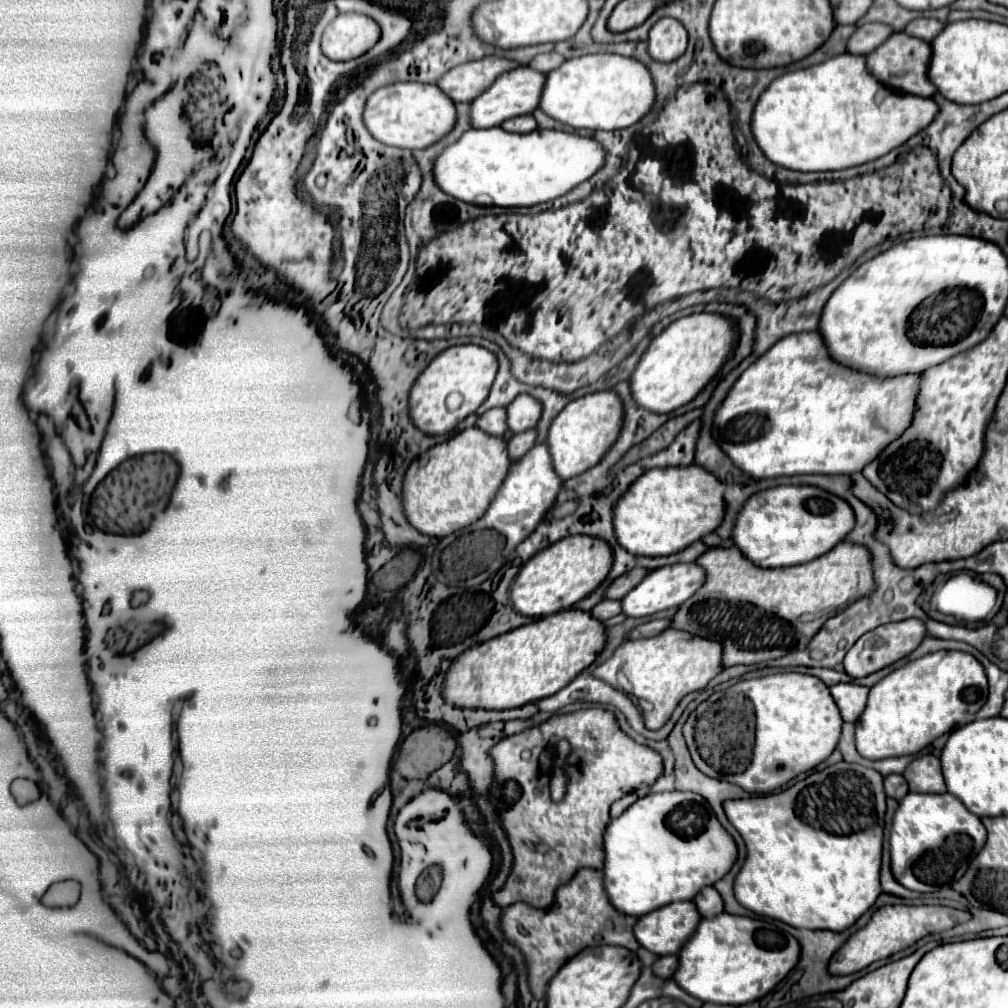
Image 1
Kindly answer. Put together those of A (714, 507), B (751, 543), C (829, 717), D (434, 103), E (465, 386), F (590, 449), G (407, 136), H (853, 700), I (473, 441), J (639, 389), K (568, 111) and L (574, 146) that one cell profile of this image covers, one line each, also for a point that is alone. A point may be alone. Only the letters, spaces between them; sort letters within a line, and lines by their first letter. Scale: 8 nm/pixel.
A
B
C
D G
E
F
H
I
J
K
L

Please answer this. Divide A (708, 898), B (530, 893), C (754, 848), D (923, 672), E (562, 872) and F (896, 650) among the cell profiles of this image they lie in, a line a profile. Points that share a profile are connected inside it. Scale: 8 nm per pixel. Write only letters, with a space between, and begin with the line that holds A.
A
B E
C
D
F

